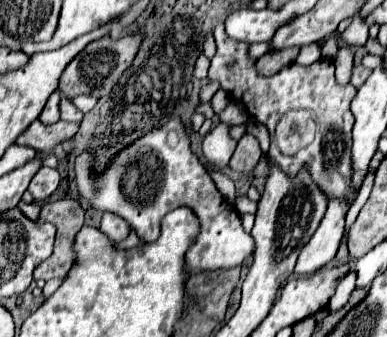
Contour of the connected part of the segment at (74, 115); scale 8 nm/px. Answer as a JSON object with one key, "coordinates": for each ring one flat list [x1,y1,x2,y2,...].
{"coordinates":[[60,97,60,117,62,117,64,121,80,123,82,117,84,117,84,113,82,113,80,109,76,109,76,107,72,105,72,101,68,101,66,97]]}

